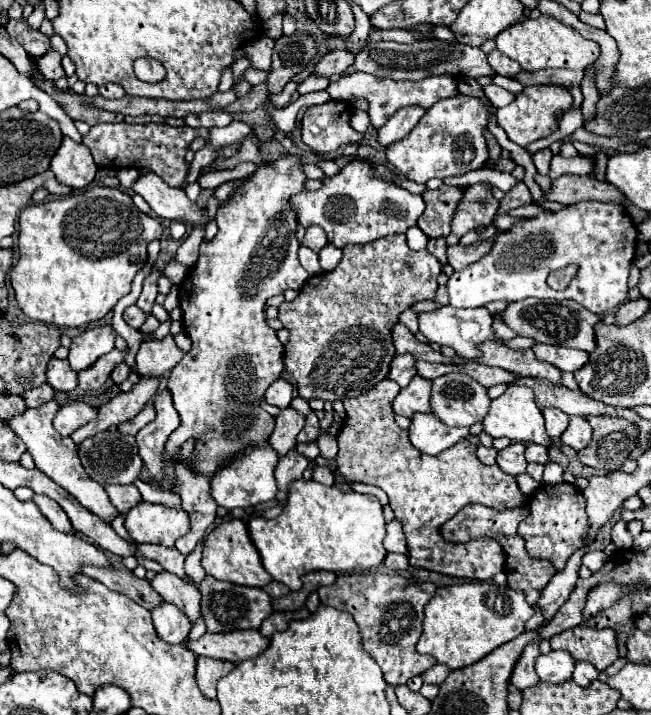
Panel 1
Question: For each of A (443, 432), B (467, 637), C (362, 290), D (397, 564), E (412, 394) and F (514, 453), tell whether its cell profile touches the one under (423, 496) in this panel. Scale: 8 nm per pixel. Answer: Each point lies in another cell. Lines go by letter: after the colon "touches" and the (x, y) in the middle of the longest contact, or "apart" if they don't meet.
A: touches (428, 453)
B: touches (479, 580)
C: touches (365, 391)
D: touches (408, 560)
E: touches (392, 401)
F: touches (505, 471)

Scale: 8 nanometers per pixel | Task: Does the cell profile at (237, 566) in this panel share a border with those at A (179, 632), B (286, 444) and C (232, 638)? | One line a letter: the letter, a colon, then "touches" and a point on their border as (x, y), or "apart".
A: apart
B: apart
C: apart

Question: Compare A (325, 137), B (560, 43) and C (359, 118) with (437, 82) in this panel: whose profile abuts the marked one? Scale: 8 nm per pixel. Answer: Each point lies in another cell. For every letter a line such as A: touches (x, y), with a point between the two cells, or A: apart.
A: touches (339, 99)
B: apart
C: touches (369, 117)

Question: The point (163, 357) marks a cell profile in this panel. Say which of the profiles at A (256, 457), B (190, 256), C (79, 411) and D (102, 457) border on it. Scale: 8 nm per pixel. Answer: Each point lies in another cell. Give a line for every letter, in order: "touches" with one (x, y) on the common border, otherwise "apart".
A: apart
B: apart
C: apart
D: apart

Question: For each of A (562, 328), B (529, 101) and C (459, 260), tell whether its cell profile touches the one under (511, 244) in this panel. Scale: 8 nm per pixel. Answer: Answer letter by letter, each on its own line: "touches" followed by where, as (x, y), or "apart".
A: touches (556, 299)
B: apart
C: touches (477, 260)

